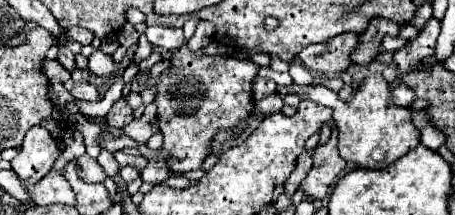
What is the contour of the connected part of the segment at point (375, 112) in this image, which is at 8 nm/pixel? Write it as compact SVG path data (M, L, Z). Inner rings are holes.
M368 75L356 89L350 101L340 101L334 91L324 85L304 85L296 89L296 95L302 99L314 99L316 103L328 105L334 109L334 121L338 123L338 149L340 157L348 163L368 169L382 169L396 159L404 157L420 143L420 133L412 125L410 109L398 107L390 95L390 83L382 75Z

